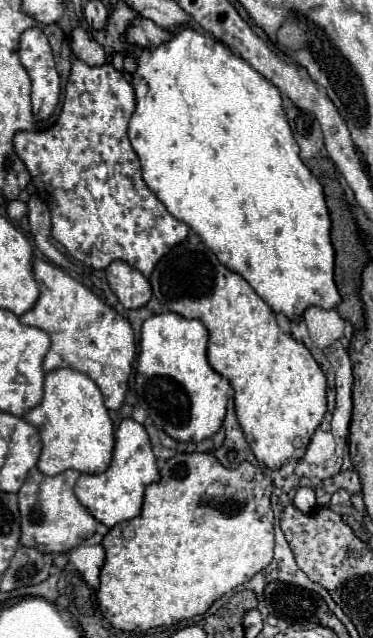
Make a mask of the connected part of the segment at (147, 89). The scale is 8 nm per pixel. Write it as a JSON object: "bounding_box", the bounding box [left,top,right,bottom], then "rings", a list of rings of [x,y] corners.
{"bounding_box":[128,25,340,317],"rings":[[[180,25],[172,31],[172,37],[162,45],[142,49],[138,57],[138,67],[132,75],[132,87],[136,93],[136,111],[128,125],[128,139],[142,163],[142,175],[148,189],[164,203],[164,207],[176,219],[184,221],[190,229],[194,229],[202,237],[204,245],[218,257],[218,261],[226,265],[230,271],[240,273],[274,311],[284,313],[286,317],[300,317],[304,309],[310,305],[334,309],[340,303],[340,295],[334,285],[334,249],[330,243],[330,217],[324,203],[322,185],[298,157],[298,143],[286,121],[280,91],[270,81],[266,81],[258,71],[254,71],[242,57],[234,55],[220,39],[202,33],[192,25]]]}

